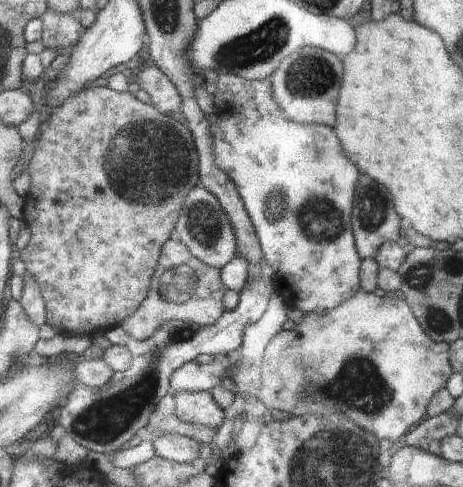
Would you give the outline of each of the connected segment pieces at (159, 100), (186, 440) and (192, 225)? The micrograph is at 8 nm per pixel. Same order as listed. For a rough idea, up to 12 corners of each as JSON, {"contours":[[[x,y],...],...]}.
{"contours":[[[143,62],[138,83],[164,114],[181,112],[184,98],[160,66]],[[166,432],[157,436],[158,455],[180,463],[200,458],[202,443]],[[194,188],[173,236],[216,268],[238,256],[236,225]]]}

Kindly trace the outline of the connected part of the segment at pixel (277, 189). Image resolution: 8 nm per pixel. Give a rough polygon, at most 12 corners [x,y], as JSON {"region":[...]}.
{"region":[[271,76],[215,95],[275,285],[310,314],[360,289],[356,166],[284,118]]}

